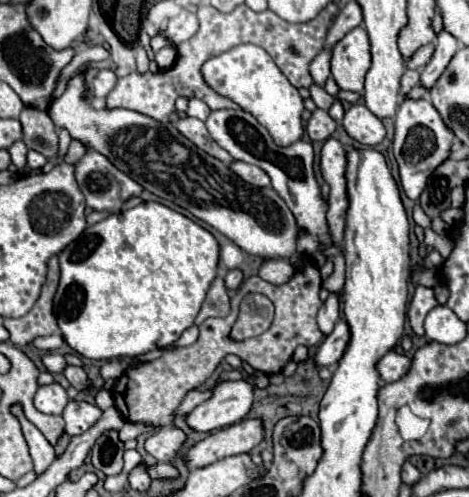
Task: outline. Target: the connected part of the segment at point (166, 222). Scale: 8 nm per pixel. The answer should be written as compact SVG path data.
M148 201L86 227L58 257L60 285L54 295L54 315L64 341L88 359L120 359L168 347L194 323L206 291L216 277L218 243L210 231L192 219L166 205Z

